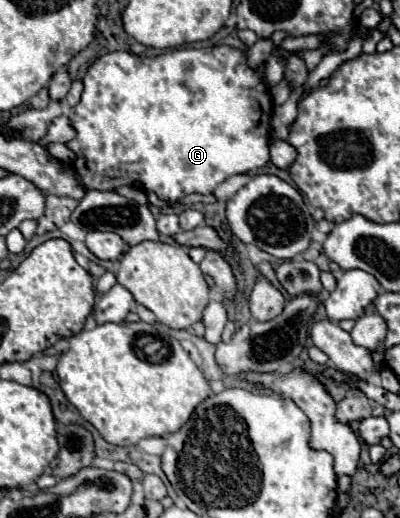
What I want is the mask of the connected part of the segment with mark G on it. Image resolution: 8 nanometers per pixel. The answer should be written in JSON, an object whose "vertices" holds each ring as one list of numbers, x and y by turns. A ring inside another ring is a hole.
{"vertices":[[206,47,206,49,176,49,158,57,138,57,126,51,114,51,104,57,100,57,90,71,84,77,84,93,82,99,76,107,72,107,70,121,72,127,76,129,76,139,66,143,74,153,74,169,82,177,82,183,86,189,100,189,100,191,114,191,120,185,138,185,144,191,156,193,160,199,182,199,190,193,200,193,200,195,210,195,216,185,220,185,224,179,240,173,254,173,256,169,264,167,270,160,269,155,269,131,270,131,270,113,272,113,272,101,264,83,264,73,262,71,252,71,246,63,246,55,234,47],[190,61,192,67,190,71,184,69,184,63]]}

